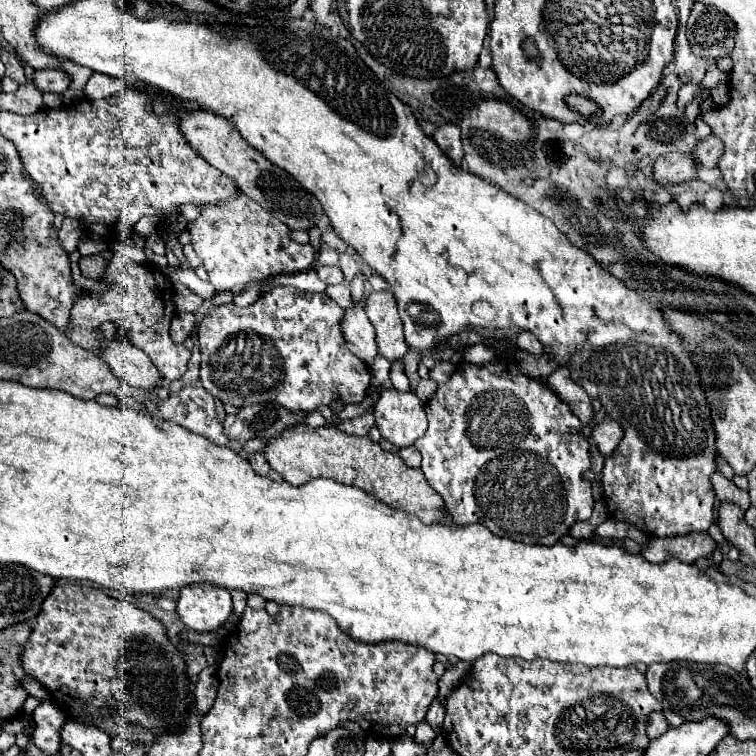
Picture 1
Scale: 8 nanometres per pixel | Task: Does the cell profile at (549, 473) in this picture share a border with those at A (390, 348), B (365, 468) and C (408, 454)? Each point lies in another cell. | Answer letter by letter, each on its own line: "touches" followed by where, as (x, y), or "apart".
A: apart
B: touches (436, 492)
C: touches (420, 455)

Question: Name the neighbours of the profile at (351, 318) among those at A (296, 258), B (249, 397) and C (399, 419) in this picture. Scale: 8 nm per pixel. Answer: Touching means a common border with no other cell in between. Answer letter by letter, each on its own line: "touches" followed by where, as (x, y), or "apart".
A: apart
B: touches (347, 345)
C: apart

